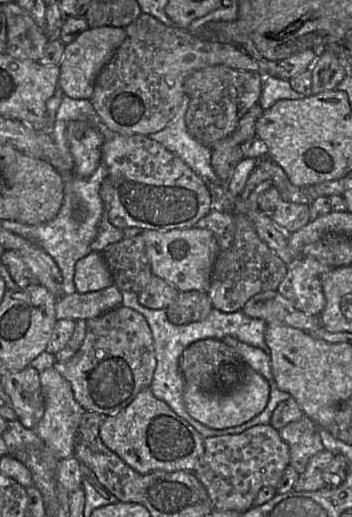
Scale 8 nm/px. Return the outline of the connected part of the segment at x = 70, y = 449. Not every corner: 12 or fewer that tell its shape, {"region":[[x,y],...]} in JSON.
{"region":[[54,367],[40,374],[34,430],[61,461],[74,455],[85,410]]}

